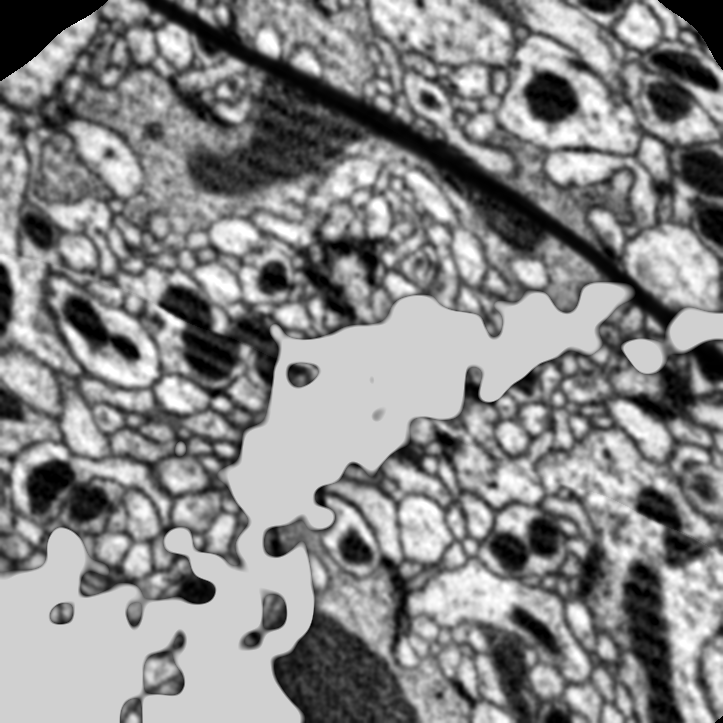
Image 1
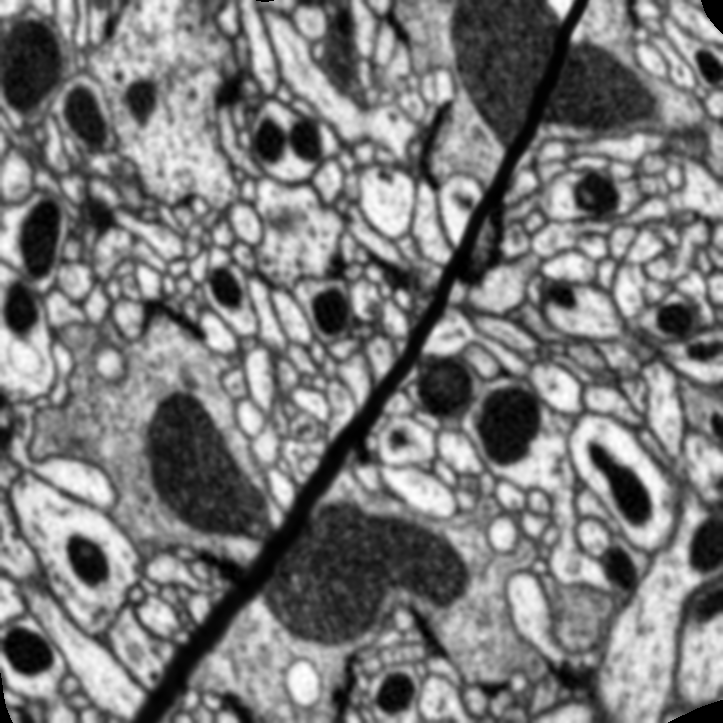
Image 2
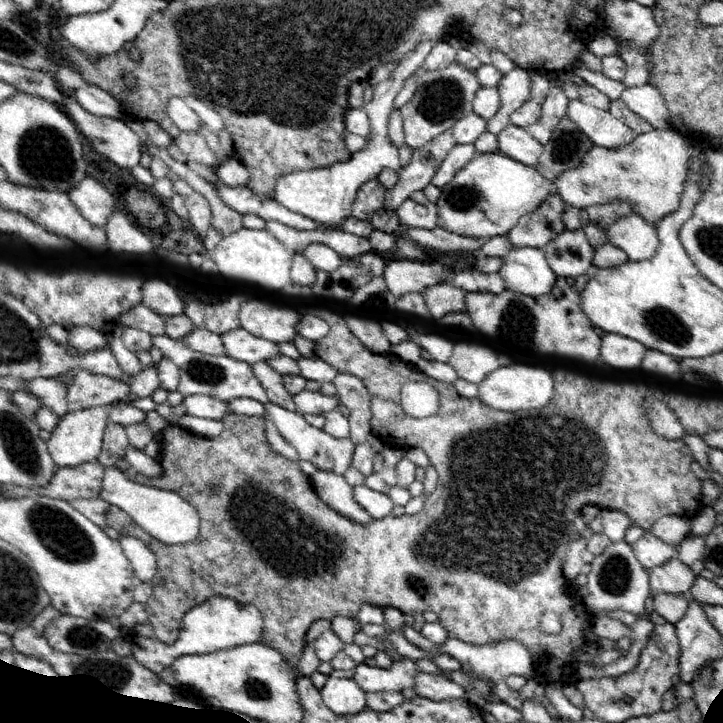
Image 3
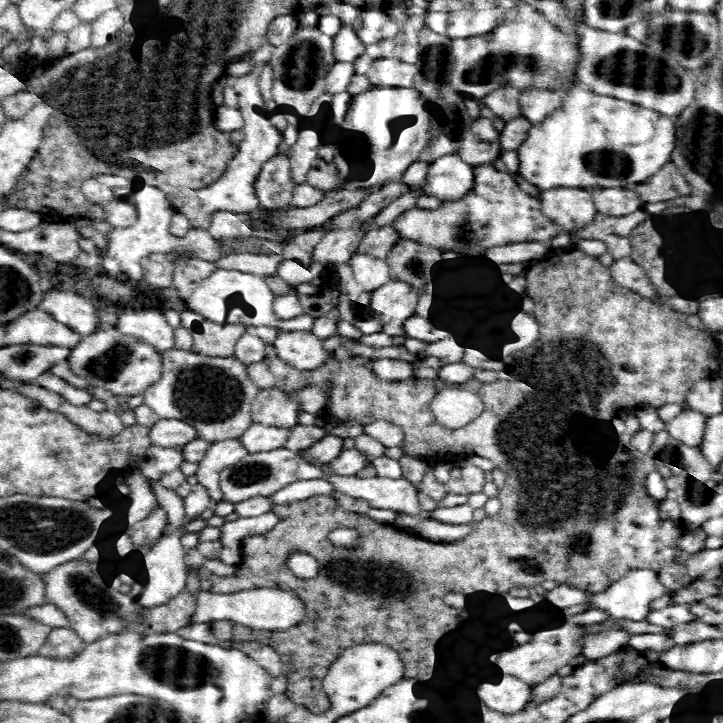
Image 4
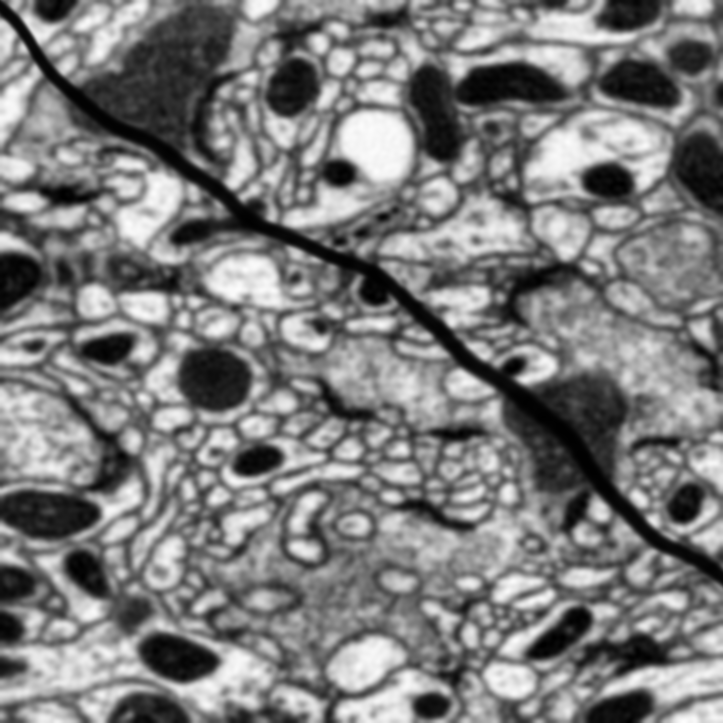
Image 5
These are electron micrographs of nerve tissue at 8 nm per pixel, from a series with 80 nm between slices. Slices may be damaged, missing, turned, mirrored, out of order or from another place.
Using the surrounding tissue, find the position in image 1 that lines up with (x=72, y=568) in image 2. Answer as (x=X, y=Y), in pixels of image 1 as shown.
(x=569, y=84)

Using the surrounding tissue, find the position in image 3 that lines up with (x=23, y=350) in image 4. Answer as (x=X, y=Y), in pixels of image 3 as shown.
(x=40, y=236)

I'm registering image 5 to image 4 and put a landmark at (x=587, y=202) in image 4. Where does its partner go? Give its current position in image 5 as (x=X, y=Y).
(x=579, y=219)

